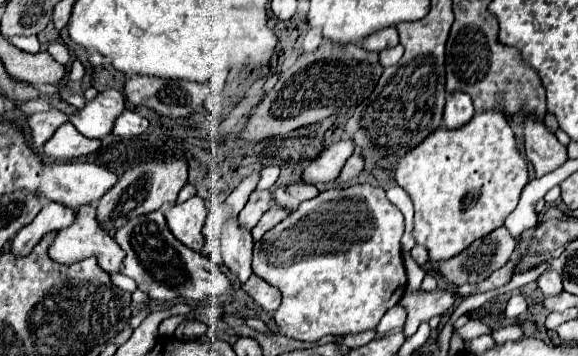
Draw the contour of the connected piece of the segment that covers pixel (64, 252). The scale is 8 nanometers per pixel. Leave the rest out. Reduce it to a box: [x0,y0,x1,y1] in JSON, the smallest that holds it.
[48,205,124,273]

